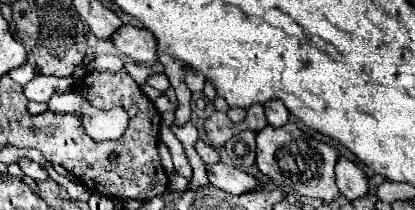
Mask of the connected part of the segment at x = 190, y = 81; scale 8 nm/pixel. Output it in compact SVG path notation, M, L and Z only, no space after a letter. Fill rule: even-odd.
M188 72L188 76L186 76L186 84L188 84L188 88L192 90L192 92L202 92L202 88L204 88L204 84L206 84L206 76L204 74L200 74L200 72Z

